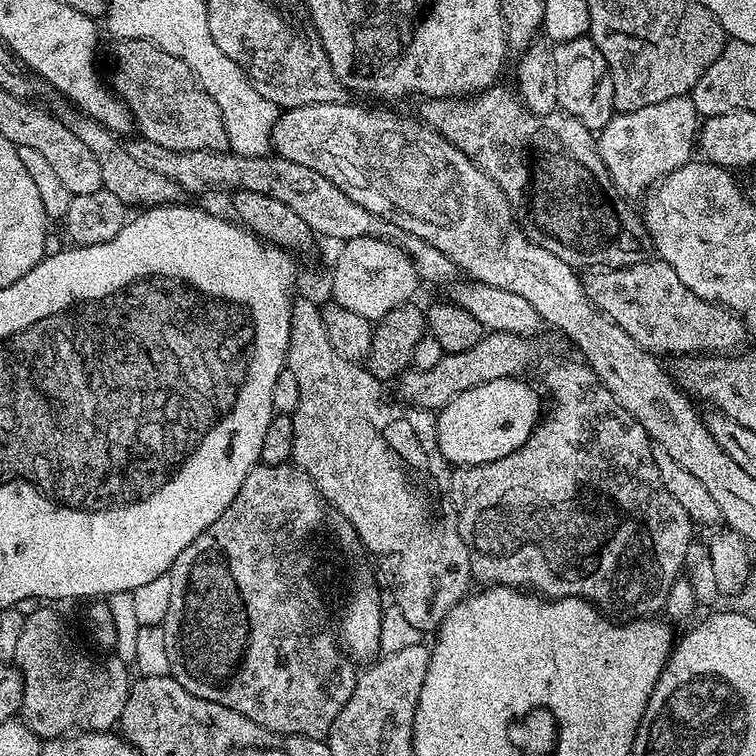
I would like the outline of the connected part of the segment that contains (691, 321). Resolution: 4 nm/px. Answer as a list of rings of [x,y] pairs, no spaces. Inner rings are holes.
[[[659,258],[645,259],[643,264],[631,264],[628,268],[609,268],[591,273],[589,280],[583,281],[584,293],[592,299],[593,306],[601,314],[608,316],[638,342],[648,352],[676,352],[675,354],[732,354],[745,347],[744,339],[750,336],[747,326],[729,308],[712,304],[698,298],[694,290],[682,286],[682,278],[670,270],[670,266]]]

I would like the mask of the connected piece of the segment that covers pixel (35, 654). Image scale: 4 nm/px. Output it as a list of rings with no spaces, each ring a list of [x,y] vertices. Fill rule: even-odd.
[[[43,606],[22,620],[16,638],[15,667],[24,679],[19,715],[41,741],[77,732],[107,732],[120,723],[130,687],[129,665],[114,654],[99,660],[72,641],[55,607]]]

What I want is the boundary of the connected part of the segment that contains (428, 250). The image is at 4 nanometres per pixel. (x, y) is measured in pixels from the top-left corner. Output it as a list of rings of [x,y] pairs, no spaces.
[[[143,138],[127,141],[126,147],[130,158],[138,162],[138,166],[146,166],[146,170],[154,170],[154,174],[162,174],[162,178],[170,178],[182,190],[204,192],[207,188],[228,188],[227,190],[254,190],[254,194],[267,194],[269,198],[278,198],[285,206],[290,206],[306,226],[310,226],[317,237],[329,236],[332,240],[343,242],[350,238],[373,236],[379,240],[391,240],[402,248],[414,262],[416,272],[421,281],[448,286],[457,279],[456,263],[438,246],[430,246],[418,234],[410,234],[394,222],[386,222],[380,216],[370,214],[358,202],[346,198],[334,182],[322,178],[318,170],[310,170],[310,166],[298,166],[298,162],[290,162],[286,158],[269,154],[266,156],[237,156],[235,152],[175,152],[166,150],[166,146],[158,146],[158,142],[150,142]]]

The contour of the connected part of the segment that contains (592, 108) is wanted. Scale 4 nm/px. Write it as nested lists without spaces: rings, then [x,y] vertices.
[[[589,35],[562,42],[551,49],[554,70],[558,78],[558,104],[569,116],[578,118],[582,126],[601,130],[611,122],[616,107],[614,106],[614,82],[602,50]]]

